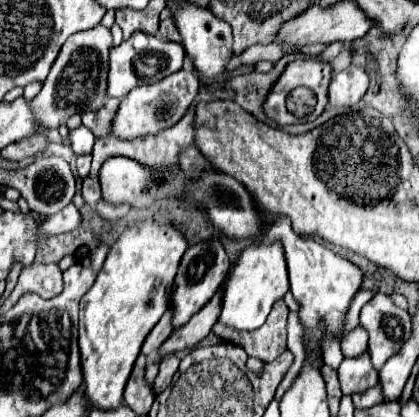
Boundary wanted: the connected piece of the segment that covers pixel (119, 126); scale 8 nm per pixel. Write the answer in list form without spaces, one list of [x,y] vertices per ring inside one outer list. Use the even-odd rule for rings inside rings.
[[[186,56],[182,70],[178,70],[154,84],[142,84],[138,88],[134,88],[128,96],[122,98],[118,114],[112,124],[112,132],[120,138],[136,138],[136,136],[146,136],[146,134],[156,134],[158,130],[176,124],[186,114],[186,110],[194,102],[196,94],[200,92],[200,80],[194,73],[194,64]]]

